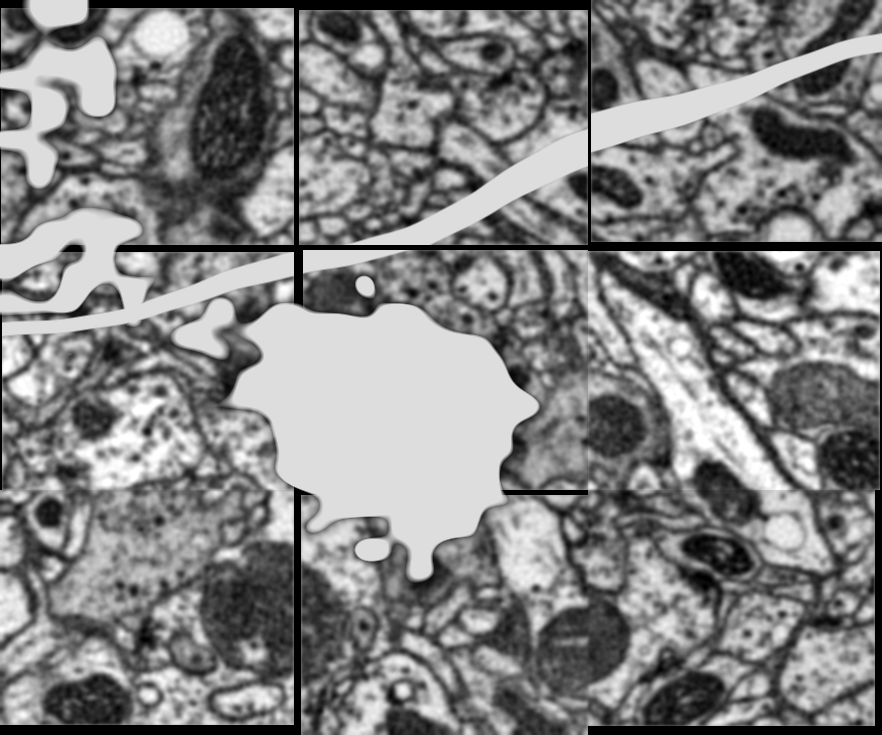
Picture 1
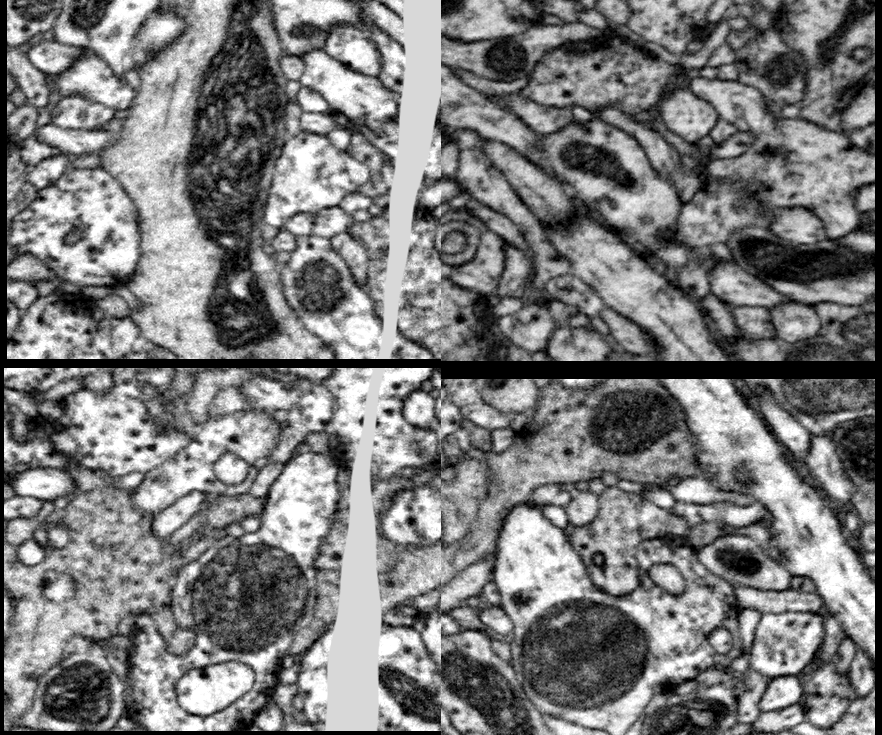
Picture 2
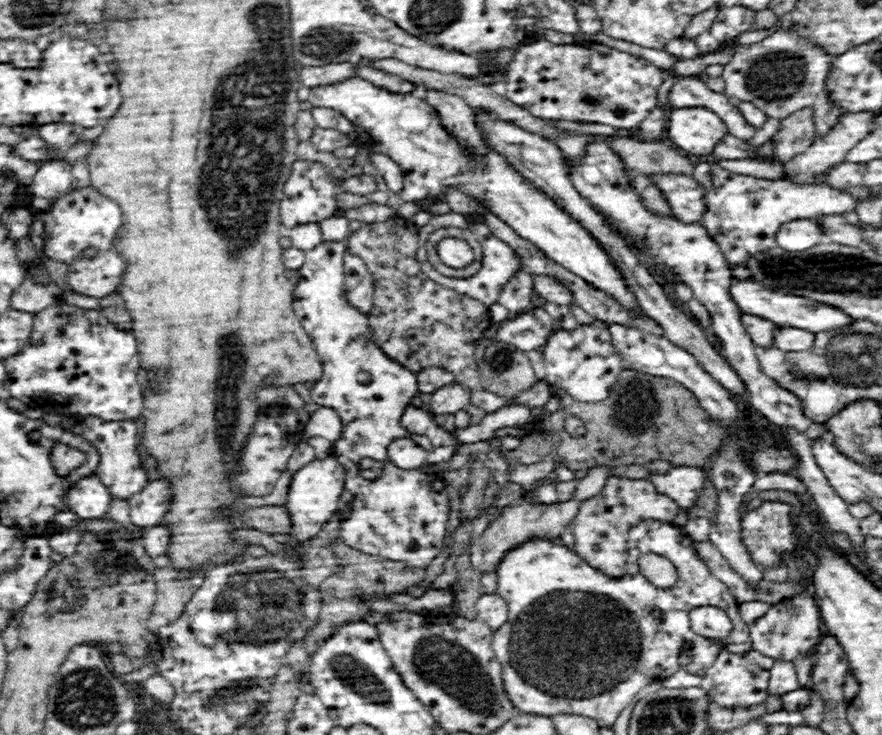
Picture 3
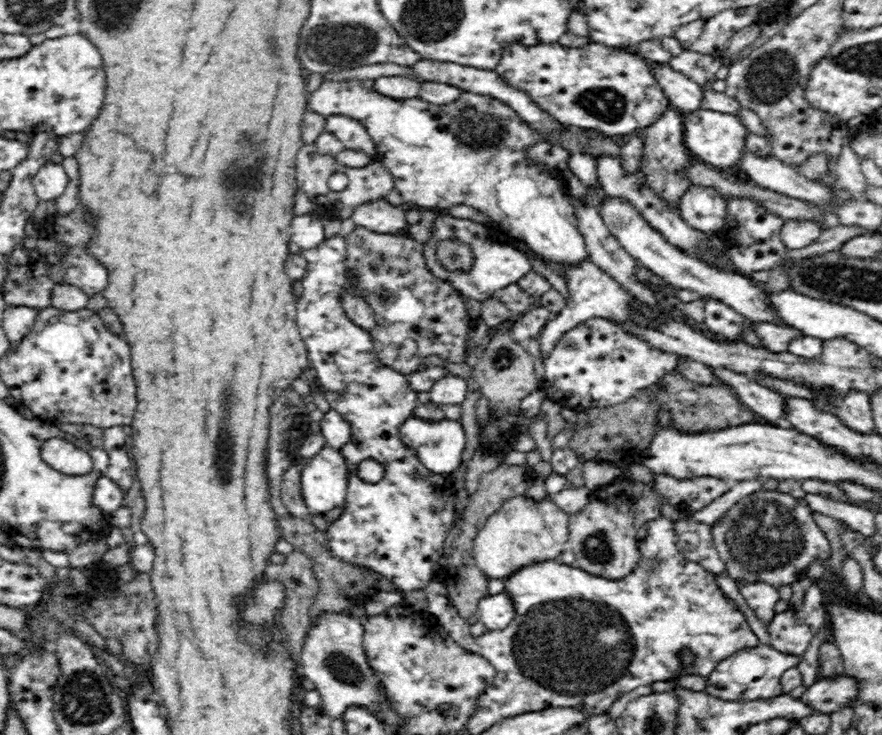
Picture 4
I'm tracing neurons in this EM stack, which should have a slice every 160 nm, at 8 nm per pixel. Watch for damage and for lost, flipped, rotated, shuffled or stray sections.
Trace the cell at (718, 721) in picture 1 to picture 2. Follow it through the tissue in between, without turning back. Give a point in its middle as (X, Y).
(773, 722)

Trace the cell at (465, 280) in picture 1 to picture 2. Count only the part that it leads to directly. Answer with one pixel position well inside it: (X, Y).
(483, 275)

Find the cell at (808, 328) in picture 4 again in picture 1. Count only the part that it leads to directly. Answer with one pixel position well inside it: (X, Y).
(710, 298)

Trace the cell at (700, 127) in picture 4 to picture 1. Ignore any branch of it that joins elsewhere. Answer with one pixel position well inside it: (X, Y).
(666, 87)

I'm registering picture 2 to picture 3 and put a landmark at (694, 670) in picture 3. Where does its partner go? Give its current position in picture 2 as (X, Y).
(701, 683)

